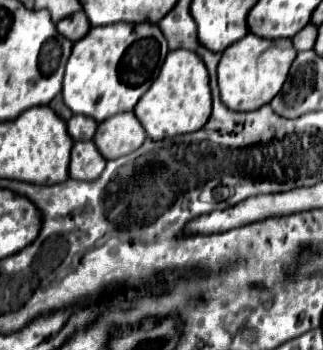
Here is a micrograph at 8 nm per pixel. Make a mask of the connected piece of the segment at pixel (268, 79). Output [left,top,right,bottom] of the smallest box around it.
[217,33,297,111]

